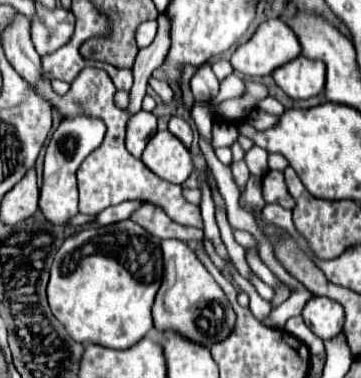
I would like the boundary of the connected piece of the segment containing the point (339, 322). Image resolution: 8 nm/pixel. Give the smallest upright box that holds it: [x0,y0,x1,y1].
[303,297,345,341]

